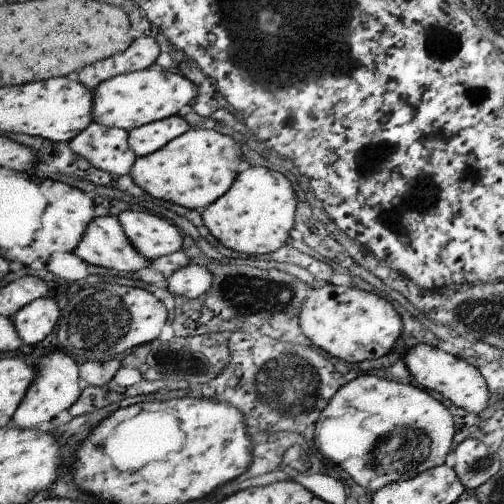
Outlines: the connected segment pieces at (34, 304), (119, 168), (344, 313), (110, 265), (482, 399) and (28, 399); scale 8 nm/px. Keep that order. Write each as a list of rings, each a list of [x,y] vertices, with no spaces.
[[[49,296],[32,301],[20,309],[12,319],[20,338],[24,338],[24,344],[34,346],[42,342],[50,332],[54,332],[61,316],[56,302]]]
[[[91,122],[82,133],[74,137],[67,145],[97,169],[128,175],[138,157],[128,146],[130,132],[116,127],[103,127]]]
[[[334,285],[316,288],[304,299],[298,314],[299,328],[306,336],[306,344],[325,350],[346,362],[364,362],[388,354],[402,334],[402,320],[394,306],[378,294],[348,288],[334,292]]]
[[[117,215],[94,217],[73,252],[88,264],[118,272],[136,272],[150,267],[150,261],[128,240]]]
[[[425,343],[414,345],[406,352],[402,361],[416,385],[423,386],[426,390],[440,392],[444,399],[451,400],[458,408],[468,412],[480,412],[488,404],[488,388],[484,382],[483,373],[474,365],[463,359]]]
[[[54,350],[40,358],[34,356],[32,360],[37,375],[13,418],[20,429],[31,429],[32,426],[38,426],[42,422],[52,421],[58,412],[70,409],[81,395],[78,386],[78,366],[67,352]]]

